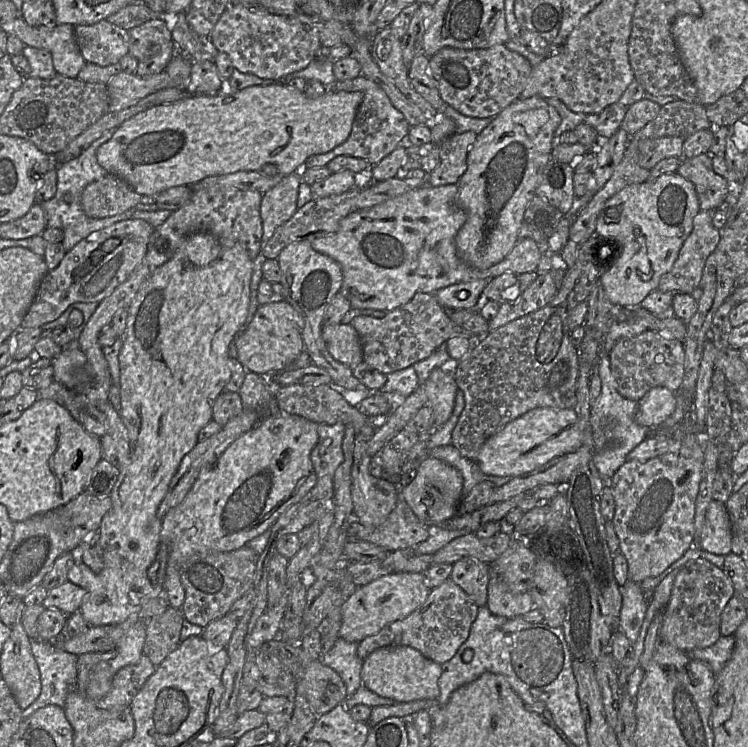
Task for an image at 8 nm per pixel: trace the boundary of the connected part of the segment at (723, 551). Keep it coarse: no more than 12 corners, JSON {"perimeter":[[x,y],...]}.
{"perimeter":[[725,504],[707,508],[699,547],[731,553],[731,524]]}

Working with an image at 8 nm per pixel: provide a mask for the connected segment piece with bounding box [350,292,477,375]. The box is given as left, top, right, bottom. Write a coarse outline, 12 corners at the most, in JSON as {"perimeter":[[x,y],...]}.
{"perimeter":[[434,294],[350,324],[383,374],[427,358],[456,335]]}

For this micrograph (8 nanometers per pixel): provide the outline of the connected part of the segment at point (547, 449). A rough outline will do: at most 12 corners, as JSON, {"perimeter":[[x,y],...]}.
{"perimeter":[[534,408],[489,437],[475,462],[517,477],[583,444],[574,408]]}

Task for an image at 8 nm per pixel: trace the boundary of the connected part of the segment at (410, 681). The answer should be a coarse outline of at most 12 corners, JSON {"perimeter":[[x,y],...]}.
{"perimeter":[[391,645],[363,659],[362,685],[396,702],[438,700],[441,664]]}

